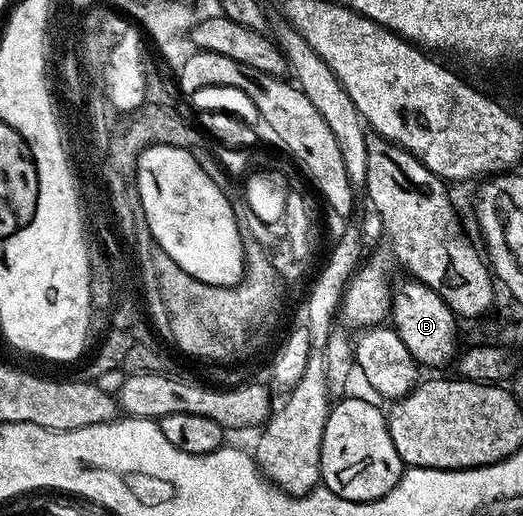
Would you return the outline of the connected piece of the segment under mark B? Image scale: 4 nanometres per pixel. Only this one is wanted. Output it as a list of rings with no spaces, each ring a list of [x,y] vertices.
[[[415,280],[407,281],[401,286],[397,285],[392,295],[391,325],[398,332],[402,344],[410,348],[410,356],[414,356],[414,360],[421,367],[444,366],[448,361],[449,365],[458,354],[458,349],[456,350],[457,315],[453,314],[452,309],[444,303],[442,296],[438,296],[438,292]]]

